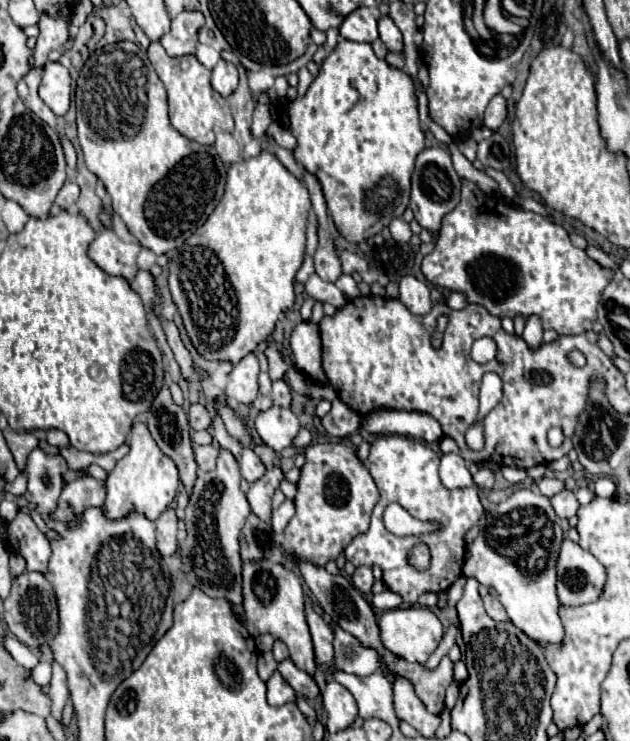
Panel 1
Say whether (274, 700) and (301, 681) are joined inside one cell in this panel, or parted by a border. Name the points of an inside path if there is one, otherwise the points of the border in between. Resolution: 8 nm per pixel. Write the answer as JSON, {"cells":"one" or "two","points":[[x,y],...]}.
{"cells":"two","points":[[276,671],[279,672],[281,676],[283,676],[283,678],[293,687],[293,690],[295,690],[295,692],[298,695]]}

